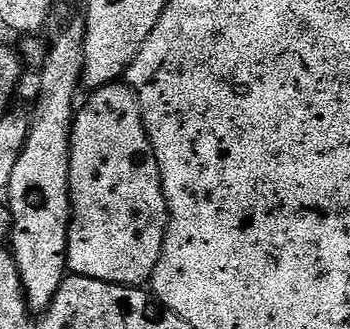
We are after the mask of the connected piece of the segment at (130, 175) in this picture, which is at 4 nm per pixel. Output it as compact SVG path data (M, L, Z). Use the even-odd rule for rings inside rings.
M127 83L104 85L101 89L91 90L87 94L88 102L77 108L76 116L72 118L72 142L68 156L68 199L70 202L70 220L68 222L68 267L75 276L89 277L105 281L111 285L127 285L140 287L151 282L152 272L162 255L164 233L168 229L168 204L164 192L160 190L160 168L156 162L156 152L152 150L152 142L144 129L144 117L140 114L140 104L136 93Z

